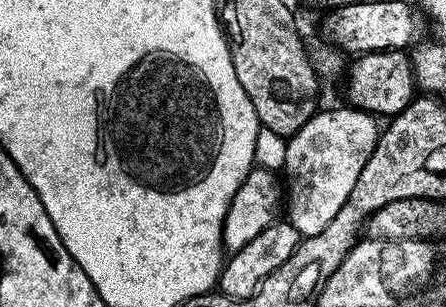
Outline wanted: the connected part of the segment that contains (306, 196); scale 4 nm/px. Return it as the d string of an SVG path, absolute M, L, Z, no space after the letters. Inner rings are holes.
M323 108L315 113L312 119L308 119L308 123L304 123L304 127L300 127L300 131L296 131L296 135L292 135L286 142L284 189L288 194L288 205L290 201L288 220L302 237L320 235L320 231L324 231L324 227L328 227L328 223L336 219L336 211L340 211L348 195L352 195L352 187L356 187L356 179L360 179L360 171L364 171L364 163L368 163L368 155L372 155L378 142L379 122L371 114L363 113L360 109L345 108Z

